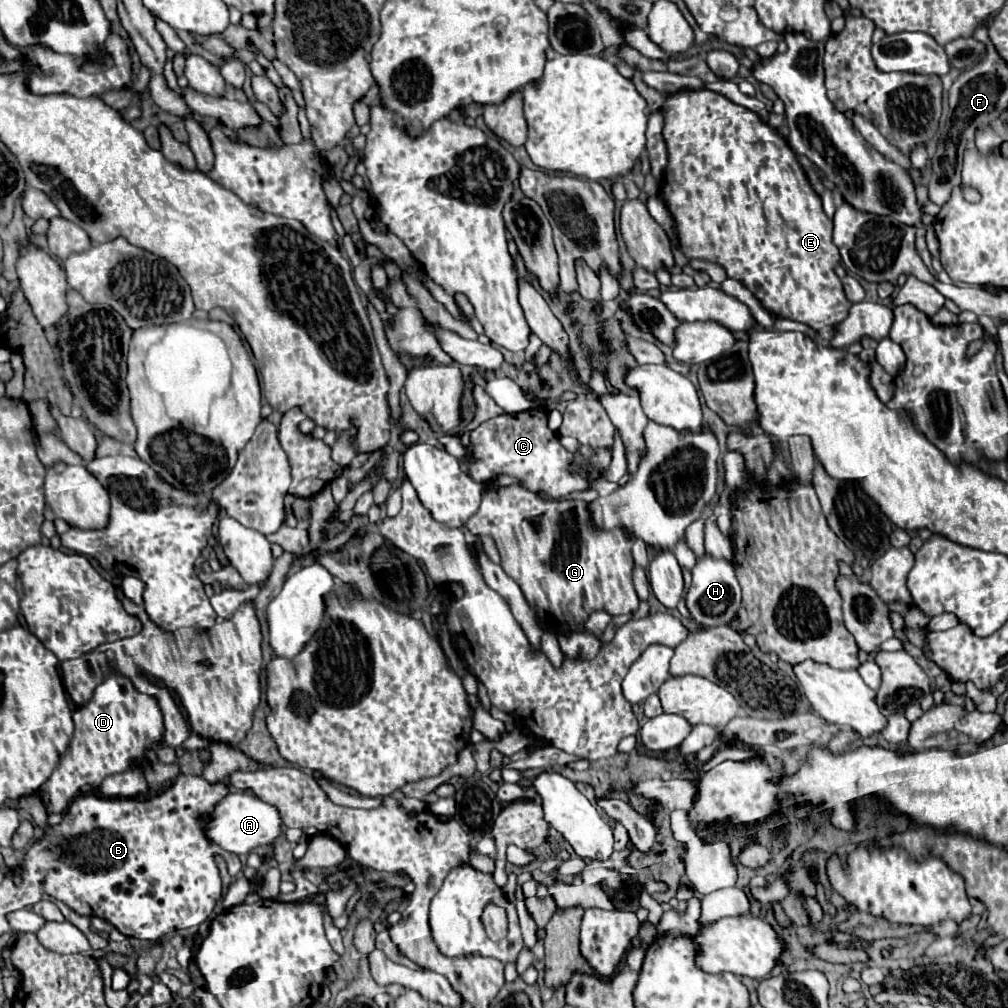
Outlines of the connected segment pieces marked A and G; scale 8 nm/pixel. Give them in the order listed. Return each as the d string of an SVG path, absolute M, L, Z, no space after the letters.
M229 792L225 800L219 800L217 808L213 808L209 814L203 832L211 842L227 852L233 852L237 856L249 854L257 846L271 844L281 834L281 816L275 806L259 800L257 796L251 796L247 792Z
M521 486L507 488L487 488L481 498L479 510L465 524L473 534L487 534L499 544L501 566L509 578L513 578L533 612L537 614L537 622L543 630L551 632L579 632L581 624L595 610L605 610L607 614L631 614L637 610L639 600L631 582L633 572L633 556L631 544L621 528L613 528L609 532L597 530L587 512L587 504L579 500L563 500L563 502L545 502L535 492L529 492Z

